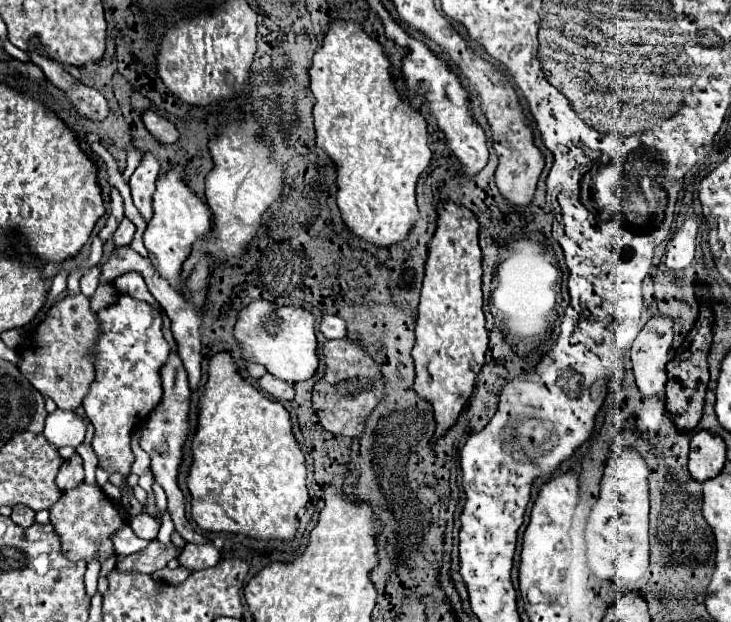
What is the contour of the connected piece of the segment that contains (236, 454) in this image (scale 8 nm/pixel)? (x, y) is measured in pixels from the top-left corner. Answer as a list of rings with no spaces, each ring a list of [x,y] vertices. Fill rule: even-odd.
[[[227,351],[209,359],[209,379],[199,397],[197,431],[191,441],[191,455],[193,463],[187,475],[187,489],[191,493],[191,517],[201,529],[243,533],[255,539],[295,537],[297,511],[309,501],[309,491],[305,487],[305,455],[295,441],[287,409],[247,383],[235,365],[235,359]]]

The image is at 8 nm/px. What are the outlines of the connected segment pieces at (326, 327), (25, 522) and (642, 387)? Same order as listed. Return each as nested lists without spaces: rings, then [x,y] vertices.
[[[323,315],[323,321],[321,321],[321,333],[323,333],[327,339],[339,339],[339,337],[345,337],[345,335],[347,335],[345,321],[343,321],[341,317],[335,317],[335,315]]]
[[[15,505],[13,507],[13,513],[11,513],[11,519],[19,527],[29,527],[35,521],[35,511],[29,509],[29,507],[25,507],[25,505]]]
[[[653,315],[639,331],[631,347],[631,363],[637,387],[645,397],[665,389],[669,347],[673,341],[673,319],[667,315]]]

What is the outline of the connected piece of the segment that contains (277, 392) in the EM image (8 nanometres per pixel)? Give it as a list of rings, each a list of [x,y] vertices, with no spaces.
[[[269,373],[259,379],[259,385],[261,385],[263,391],[267,391],[269,395],[273,395],[279,401],[291,401],[295,397],[293,385],[289,385],[287,381],[281,381],[281,379],[277,379],[277,377],[269,375]]]

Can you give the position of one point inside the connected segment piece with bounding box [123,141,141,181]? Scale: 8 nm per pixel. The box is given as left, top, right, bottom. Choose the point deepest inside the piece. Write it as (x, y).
(133, 156)

